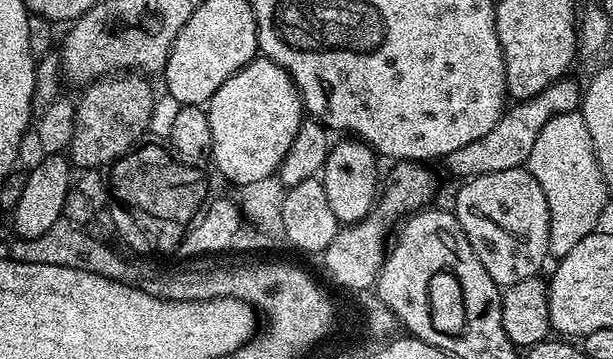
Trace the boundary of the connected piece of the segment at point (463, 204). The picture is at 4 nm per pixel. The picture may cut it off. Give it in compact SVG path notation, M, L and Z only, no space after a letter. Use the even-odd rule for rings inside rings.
M528 169L507 170L506 172L490 172L477 178L469 178L456 194L454 213L458 224L462 224L462 232L466 232L466 240L470 240L470 248L474 248L474 256L482 260L482 268L490 272L496 285L503 288L510 284L518 284L518 280L535 278L541 273L544 258L548 253L548 205L546 196L542 196L542 188L538 188L538 180Z

